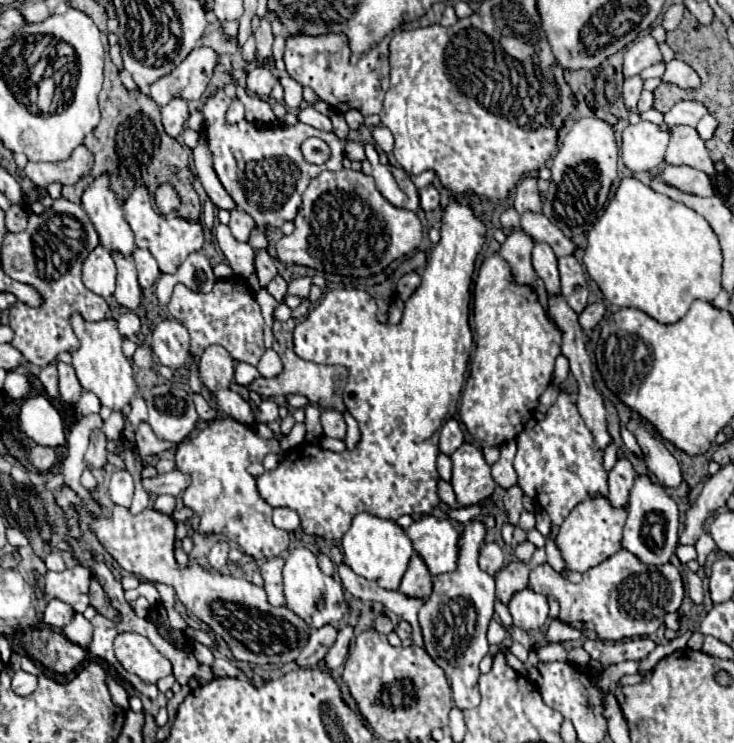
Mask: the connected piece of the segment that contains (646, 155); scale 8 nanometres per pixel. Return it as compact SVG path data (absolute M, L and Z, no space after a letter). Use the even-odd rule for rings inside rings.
M642 120L634 126L630 124L622 136L620 158L624 166L632 172L654 170L664 162L668 140L668 132L658 130L658 126L652 122Z

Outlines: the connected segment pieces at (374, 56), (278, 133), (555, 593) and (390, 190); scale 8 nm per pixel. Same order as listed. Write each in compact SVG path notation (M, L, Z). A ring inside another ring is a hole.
M342 34L326 36L290 36L286 40L286 72L290 78L302 86L310 86L320 100L330 104L336 112L358 110L364 116L380 114L384 94L390 86L390 66L388 66L388 44L392 34L388 34L374 50L368 52L356 66L348 62L350 48Z
M218 90L202 108L202 114L206 118L206 138L214 158L214 170L236 206L250 214L258 226L280 228L284 222L292 222L296 218L298 206L302 204L302 192L308 188L312 178L316 178L322 170L342 170L344 142L334 132L322 132L302 122L298 122L296 126L254 128L252 124L242 120L230 126L226 124L225 118L229 107L220 106ZM310 136L322 138L332 150L330 160L322 166L310 164L302 156L300 144Z
M618 550L598 566L584 572L580 584L558 576L550 564L536 566L530 572L530 588L552 596L560 604L560 620L576 630L592 632L600 640L622 640L632 636L650 636L664 624L666 612L676 612L684 598L680 572L672 564L646 566L626 550Z
M366 144L366 156L372 164L372 178L376 182L376 188L380 194L396 208L408 208L408 210L418 210L418 194L414 192L408 196L398 184L396 178L392 176L392 166L382 166L376 158L376 148L372 144Z

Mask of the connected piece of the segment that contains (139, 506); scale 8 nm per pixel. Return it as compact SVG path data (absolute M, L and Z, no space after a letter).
M136 482L136 492L134 492L134 498L132 498L130 512L132 512L132 514L138 514L138 512L142 512L146 506L148 506L148 494L144 492L142 484Z

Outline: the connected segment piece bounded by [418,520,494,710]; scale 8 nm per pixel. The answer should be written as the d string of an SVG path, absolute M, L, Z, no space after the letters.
M472 520L458 536L458 566L450 574L434 576L434 590L420 608L420 626L424 634L424 650L446 672L454 692L454 704L460 710L476 708L478 694L478 664L488 654L486 628L494 614L494 578L480 570L478 554L484 544L486 526L482 520Z

